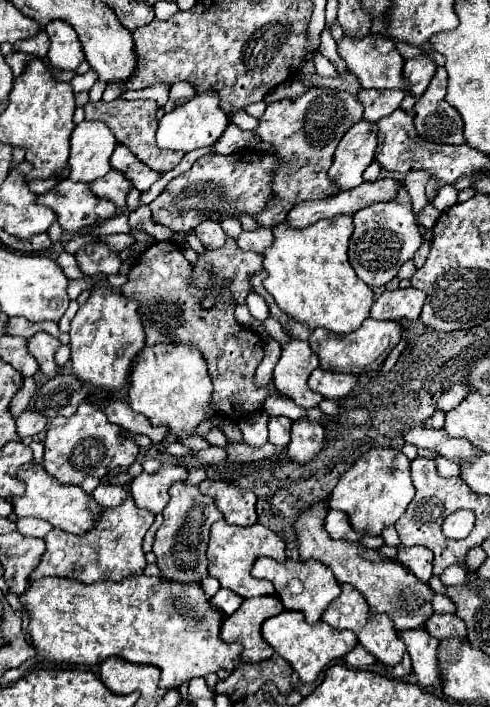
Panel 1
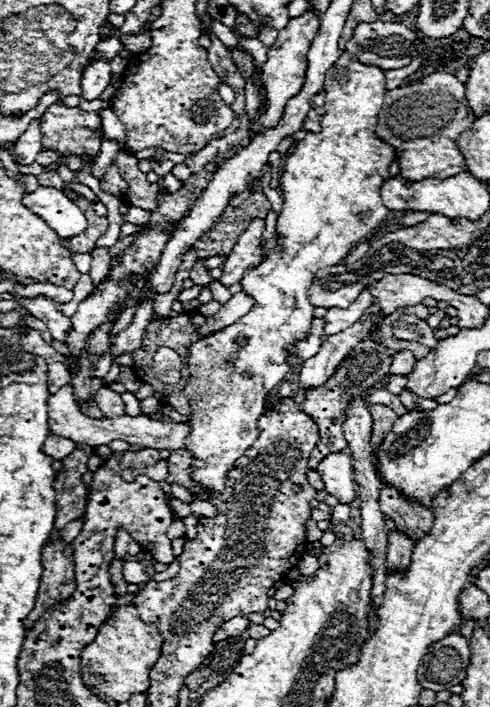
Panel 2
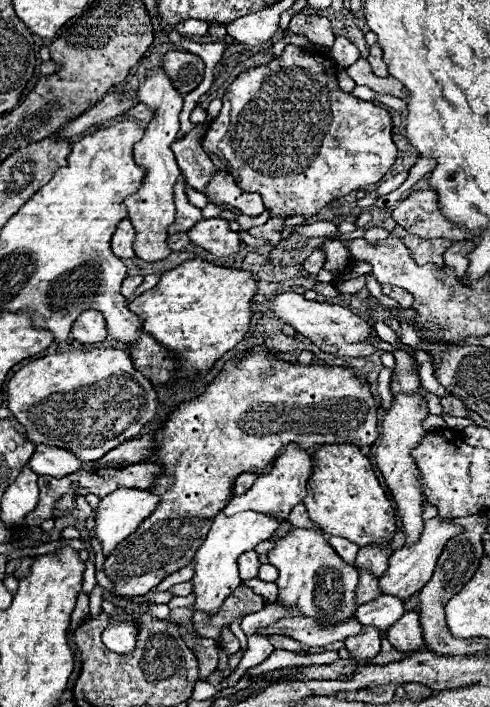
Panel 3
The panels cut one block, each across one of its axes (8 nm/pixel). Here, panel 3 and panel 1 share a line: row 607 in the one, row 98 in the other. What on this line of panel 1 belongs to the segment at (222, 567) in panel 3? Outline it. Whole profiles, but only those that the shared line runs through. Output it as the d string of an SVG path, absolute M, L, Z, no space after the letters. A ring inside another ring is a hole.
M210 90L210 92L202 92L202 94L194 96L190 102L164 114L164 118L158 124L156 142L160 148L192 152L196 148L214 146L218 142L218 138L224 134L226 126L228 126L228 116L220 108L220 96L218 96L218 92Z

